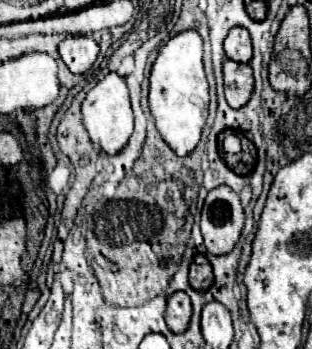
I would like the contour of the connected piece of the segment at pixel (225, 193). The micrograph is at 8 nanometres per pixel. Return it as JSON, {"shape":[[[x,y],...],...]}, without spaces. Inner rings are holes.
{"shape":[[[228,186],[214,188],[204,202],[200,228],[208,252],[214,256],[232,252],[244,228],[244,210],[238,194]]]}

